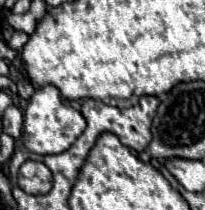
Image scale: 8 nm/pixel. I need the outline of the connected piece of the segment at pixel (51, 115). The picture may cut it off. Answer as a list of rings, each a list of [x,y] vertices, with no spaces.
[[[45,85],[37,89],[25,109],[25,121],[23,121],[23,145],[37,155],[55,155],[63,153],[73,145],[73,141],[85,131],[85,119],[83,115],[73,109],[69,103],[61,101],[61,95],[57,87]]]

